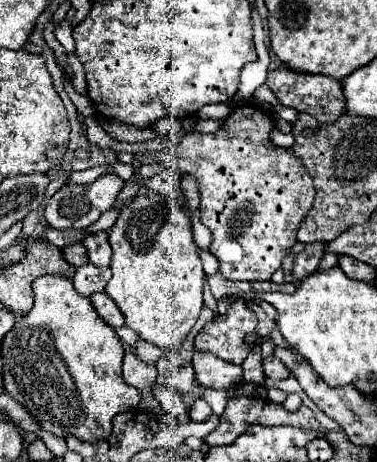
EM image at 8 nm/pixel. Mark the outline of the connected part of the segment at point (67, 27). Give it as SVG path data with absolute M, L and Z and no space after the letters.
M64 19L62 24L54 30L57 40L65 47L67 51L75 50L75 42L72 37L73 25L70 19Z

